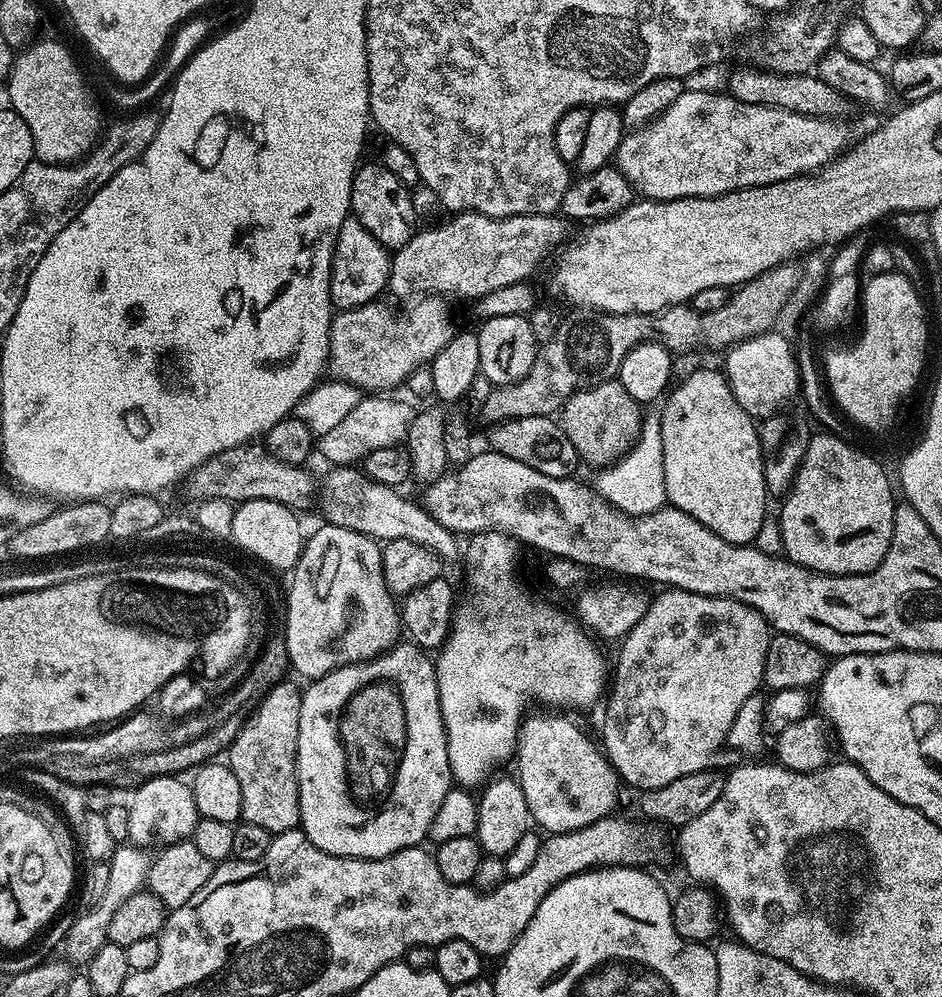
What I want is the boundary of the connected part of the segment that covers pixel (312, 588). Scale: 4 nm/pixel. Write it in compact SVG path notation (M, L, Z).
M331 522L325 523L325 528L318 529L312 537L309 535L303 541L300 560L290 572L293 590L286 597L288 621L284 623L290 668L293 673L297 672L297 677L308 676L309 681L319 680L336 668L357 664L360 660L371 660L397 643L396 635L401 635L402 625L397 601L386 586L381 551L381 545L371 536Z

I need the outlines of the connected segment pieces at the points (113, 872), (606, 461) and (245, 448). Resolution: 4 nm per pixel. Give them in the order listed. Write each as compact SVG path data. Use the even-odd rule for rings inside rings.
M131 842L121 843L112 852L111 858L108 859L108 873L106 874L106 886L100 893L100 897L91 905L85 916L76 916L66 933L66 948L68 944L67 955L71 957L77 965L87 965L98 950L108 943L108 931L110 930L110 918L118 911L118 906L126 902L126 898L134 898L147 885L148 871L152 865L153 853L147 847L137 846Z
M619 379L607 380L589 388L579 388L560 409L558 423L585 463L588 461L596 464L595 466L607 466L624 456L642 434L642 406L637 400L630 398L630 394L626 394L626 386L622 386Z
M249 442L226 450L201 464L194 473L194 481L204 491L205 497L217 496L233 502L269 499L304 514L316 500L316 484L308 470L307 467L287 464L274 458L274 454L270 454L263 443Z

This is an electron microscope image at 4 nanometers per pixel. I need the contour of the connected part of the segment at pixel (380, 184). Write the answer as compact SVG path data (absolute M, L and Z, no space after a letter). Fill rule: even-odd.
M379 162L361 163L354 174L354 182L350 190L350 202L352 203L351 215L356 217L378 242L389 250L395 250L406 246L410 238L417 231L416 208L412 205L412 196L409 185L402 183L397 176L390 174L386 166Z

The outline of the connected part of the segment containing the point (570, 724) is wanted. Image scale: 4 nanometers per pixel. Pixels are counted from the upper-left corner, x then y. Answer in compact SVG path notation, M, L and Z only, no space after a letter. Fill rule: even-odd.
M555 711L536 712L525 715L514 753L515 775L522 786L522 794L526 794L526 806L530 810L533 821L545 833L573 832L582 826L590 826L602 818L613 815L617 810L616 799L620 796L622 782L612 769L607 756L599 747L592 745L592 740L568 716L555 716Z

